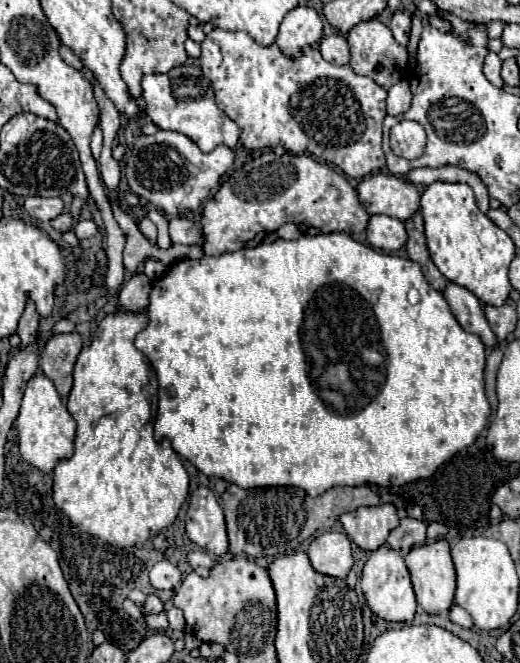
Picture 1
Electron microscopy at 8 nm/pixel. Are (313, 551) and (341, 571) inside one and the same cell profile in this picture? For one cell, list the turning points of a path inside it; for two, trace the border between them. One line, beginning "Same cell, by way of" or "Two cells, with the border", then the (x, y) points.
Same cell, by way of (327, 563)

